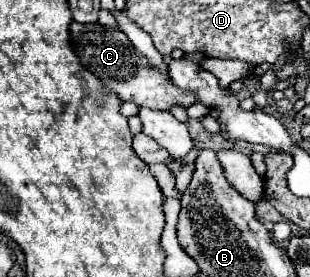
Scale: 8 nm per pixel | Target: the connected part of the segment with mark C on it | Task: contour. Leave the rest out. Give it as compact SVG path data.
M71 22L69 26L71 34L71 46L75 54L79 56L81 64L95 74L105 88L115 92L119 100L123 102L135 102L139 108L151 108L151 110L169 110L173 104L189 106L195 100L191 94L179 92L163 74L159 74L157 68L153 68L145 56L141 56L129 38L121 30L111 30L105 26L83 26L77 22Z

